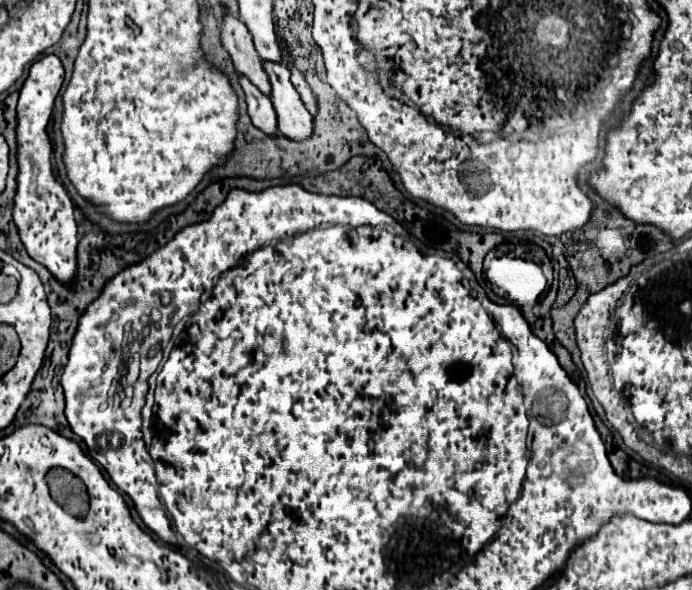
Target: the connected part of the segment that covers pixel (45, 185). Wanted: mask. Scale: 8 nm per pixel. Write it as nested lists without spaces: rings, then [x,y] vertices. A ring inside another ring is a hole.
[[[45,55],[39,61],[35,61],[29,69],[29,77],[23,83],[21,95],[19,95],[19,105],[17,105],[17,193],[13,199],[13,223],[19,229],[19,237],[29,253],[31,259],[37,263],[45,265],[51,275],[65,283],[65,287],[73,287],[77,279],[77,223],[73,217],[73,203],[63,187],[63,183],[55,177],[53,173],[53,163],[51,163],[51,139],[47,135],[47,123],[53,111],[53,101],[63,85],[65,79],[65,69],[61,61],[55,55]]]

